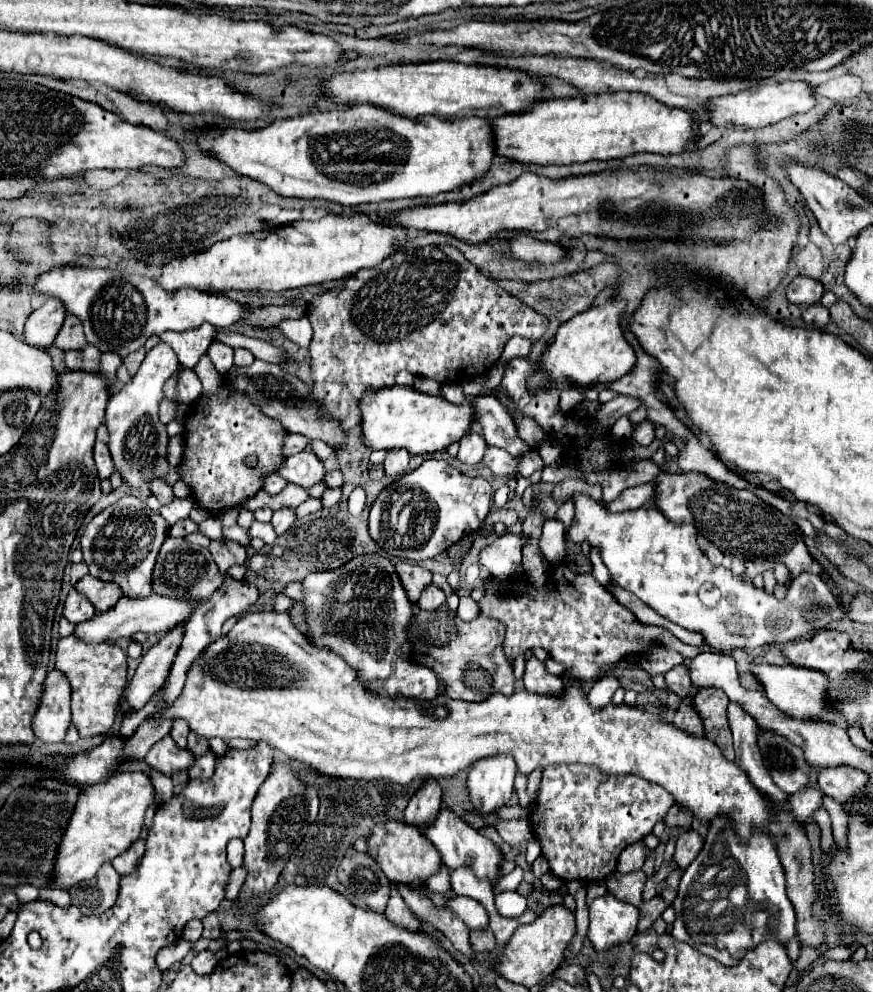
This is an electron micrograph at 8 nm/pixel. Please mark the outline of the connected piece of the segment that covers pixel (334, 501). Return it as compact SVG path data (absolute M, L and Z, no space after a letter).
M326 489L320 497L324 507L334 507L340 503L340 499L342 499L342 489Z

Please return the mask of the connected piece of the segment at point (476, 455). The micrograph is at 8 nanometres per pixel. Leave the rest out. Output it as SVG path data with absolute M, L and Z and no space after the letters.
M468 433L460 439L460 449L458 449L458 461L468 463L468 465L478 465L484 457L486 451L486 441L482 435Z

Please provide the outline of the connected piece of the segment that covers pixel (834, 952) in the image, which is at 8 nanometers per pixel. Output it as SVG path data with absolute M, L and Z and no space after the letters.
M838 945L838 947L834 947L834 949L830 949L830 951L826 951L822 957L818 957L816 959L816 963L822 963L824 959L836 959L836 961L840 961L840 959L850 959L852 957L852 949L850 947L844 947L844 945Z

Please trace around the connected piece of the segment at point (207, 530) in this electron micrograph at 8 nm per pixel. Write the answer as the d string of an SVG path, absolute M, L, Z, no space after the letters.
M208 517L199 524L199 531L210 539L222 539L222 529L220 521L214 517Z

